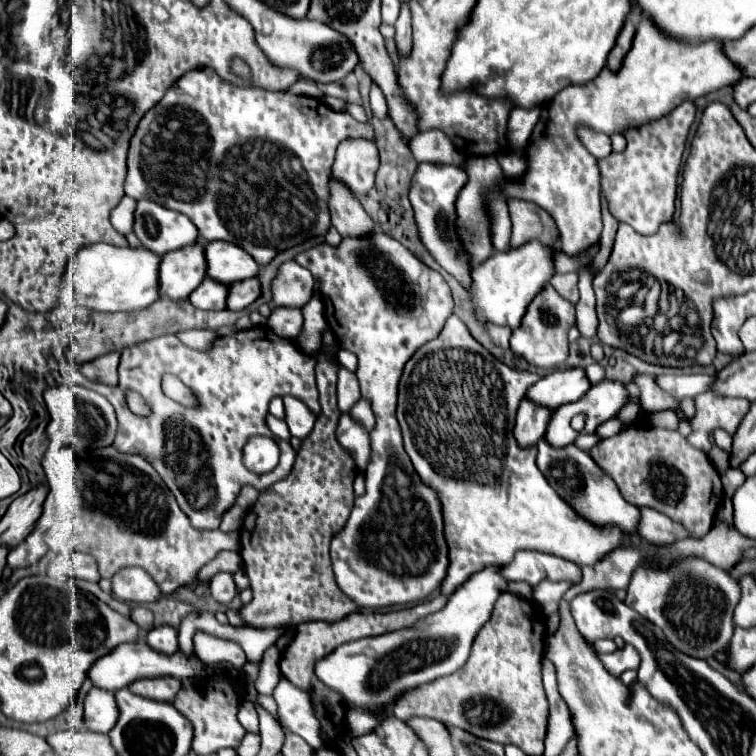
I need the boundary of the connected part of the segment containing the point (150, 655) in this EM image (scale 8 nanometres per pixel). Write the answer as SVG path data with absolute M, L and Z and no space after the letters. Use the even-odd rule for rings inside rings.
M131 642L131 644L119 644L119 648L111 650L107 656L101 656L91 670L87 672L89 680L93 682L93 686L109 690L109 692L117 692L121 688L127 688L131 682L141 680L141 678L151 678L151 676L175 676L179 680L183 678L191 678L191 676L203 676L203 664L195 662L195 660L185 660L179 652L171 654L171 656L163 656L155 650L151 650L145 642Z

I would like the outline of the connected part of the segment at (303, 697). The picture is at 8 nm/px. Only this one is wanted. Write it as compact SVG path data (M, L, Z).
M281 678L273 690L273 698L277 702L277 714L285 730L305 738L315 750L325 746L309 690L301 690L287 678Z

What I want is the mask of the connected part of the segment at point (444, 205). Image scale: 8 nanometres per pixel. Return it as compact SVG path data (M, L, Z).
M419 164L417 172L413 176L413 182L411 182L409 200L415 210L415 220L419 226L421 242L427 246L427 250L433 254L433 258L461 282L463 288L469 288L469 284L471 284L469 256L463 252L463 248L457 240L457 234L455 234L455 198L465 182L467 182L467 174L459 166Z

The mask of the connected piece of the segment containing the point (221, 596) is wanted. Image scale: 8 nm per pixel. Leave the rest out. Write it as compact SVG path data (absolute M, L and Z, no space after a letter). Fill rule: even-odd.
M217 572L211 578L209 588L211 588L211 596L221 604L229 604L235 598L235 584L229 572Z

